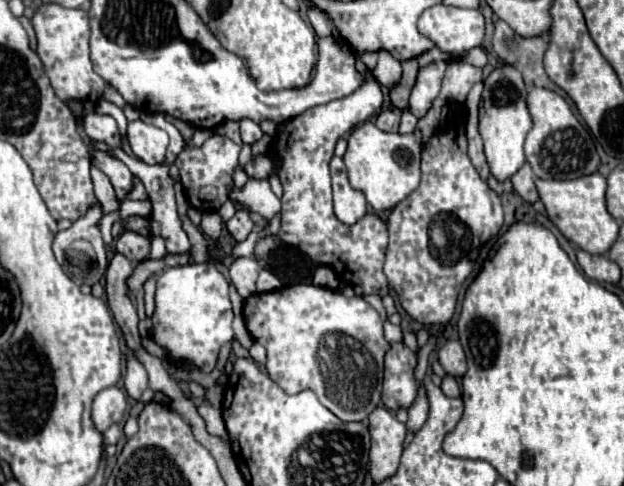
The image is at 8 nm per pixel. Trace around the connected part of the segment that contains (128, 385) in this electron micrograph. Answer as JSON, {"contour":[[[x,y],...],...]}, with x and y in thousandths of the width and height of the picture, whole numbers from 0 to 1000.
{"contour":[[[204,716],[200,733],[204,733],[204,749],[200,749],[199,800],[213,823],[223,823],[229,802],[236,798],[236,765],[232,765],[229,749],[216,737],[216,728],[210,728],[207,716]]]}

